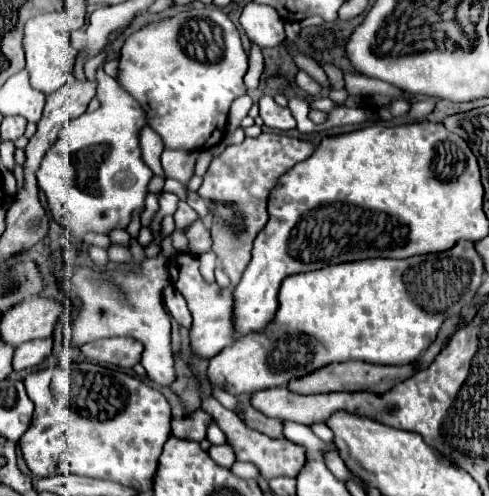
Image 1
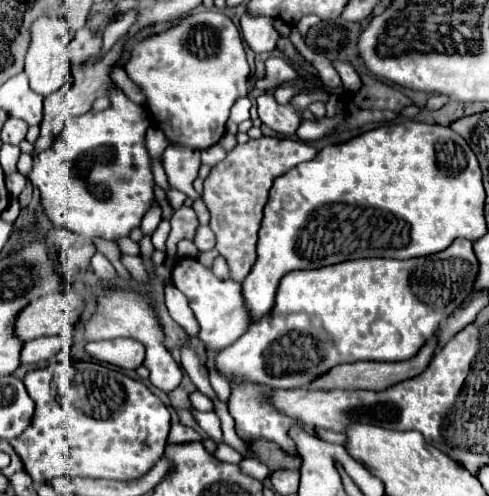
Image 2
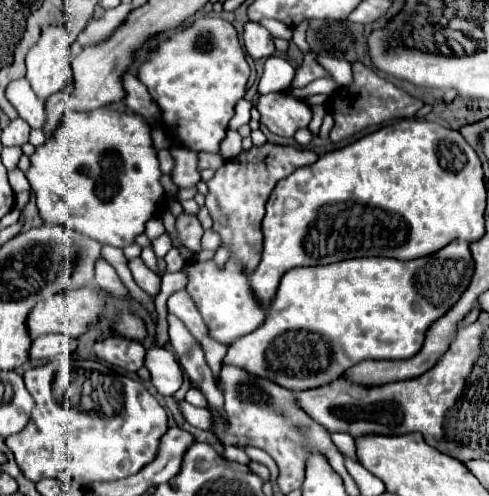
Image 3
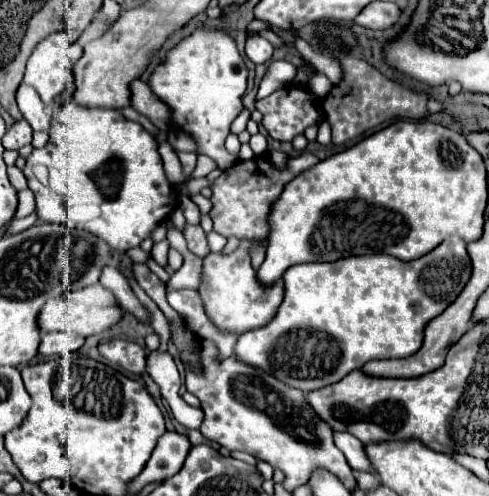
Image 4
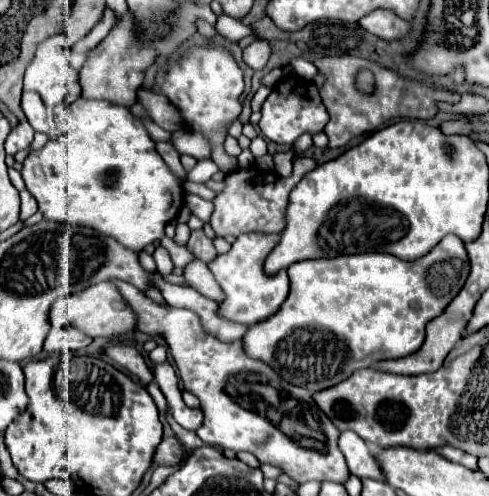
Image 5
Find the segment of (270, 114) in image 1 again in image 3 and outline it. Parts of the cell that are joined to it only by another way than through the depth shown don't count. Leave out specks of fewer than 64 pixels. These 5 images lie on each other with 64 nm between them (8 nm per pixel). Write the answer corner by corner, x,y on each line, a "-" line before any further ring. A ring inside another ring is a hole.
264,94
258,98
256,102
256,108
260,112
260,122
264,122
264,126
268,126
270,132
278,134
278,136
294,136
298,128
304,128
310,124
312,120
312,110
308,108
302,100
298,98
292,98
292,96
284,96
284,94

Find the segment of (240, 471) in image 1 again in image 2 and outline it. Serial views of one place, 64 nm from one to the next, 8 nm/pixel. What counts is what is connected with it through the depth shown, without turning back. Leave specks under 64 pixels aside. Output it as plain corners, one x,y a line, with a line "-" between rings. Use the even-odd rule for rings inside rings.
244,458
244,460
240,462
240,470
242,470
244,474
248,474
248,476
258,478
258,480
268,478
268,468
264,468
264,464
260,464
258,460
252,460
252,458

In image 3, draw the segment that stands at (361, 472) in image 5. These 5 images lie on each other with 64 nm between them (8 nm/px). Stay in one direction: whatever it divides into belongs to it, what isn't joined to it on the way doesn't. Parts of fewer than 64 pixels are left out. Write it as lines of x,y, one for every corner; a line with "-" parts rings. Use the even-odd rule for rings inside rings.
336,432
336,434
332,434
332,442
338,446
338,450
342,450
344,454
356,458
356,456
354,456
354,450
356,450
356,448
354,448
354,438
352,438
350,434

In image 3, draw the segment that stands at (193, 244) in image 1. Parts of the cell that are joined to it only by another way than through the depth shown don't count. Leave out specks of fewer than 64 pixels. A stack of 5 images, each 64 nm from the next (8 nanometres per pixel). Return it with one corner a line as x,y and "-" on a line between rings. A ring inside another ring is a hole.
206,230
202,236
202,248
204,250
218,250
218,246
220,246
220,236
216,236
216,232
212,232
212,230

